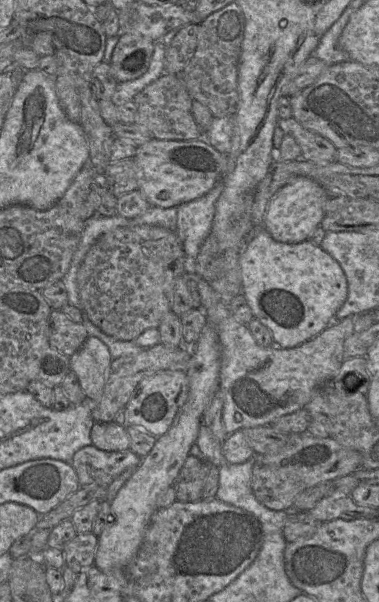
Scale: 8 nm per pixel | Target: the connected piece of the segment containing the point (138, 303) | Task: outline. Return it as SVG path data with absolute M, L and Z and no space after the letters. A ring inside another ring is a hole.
M141 225L135 227L119 227L103 234L91 246L84 257L77 274L77 285L81 298L81 303L90 321L99 327L105 334L122 341L134 341L146 329L158 328L163 317L171 312L170 301L171 292L175 280L185 273L185 252L182 242L175 231L152 225Z

